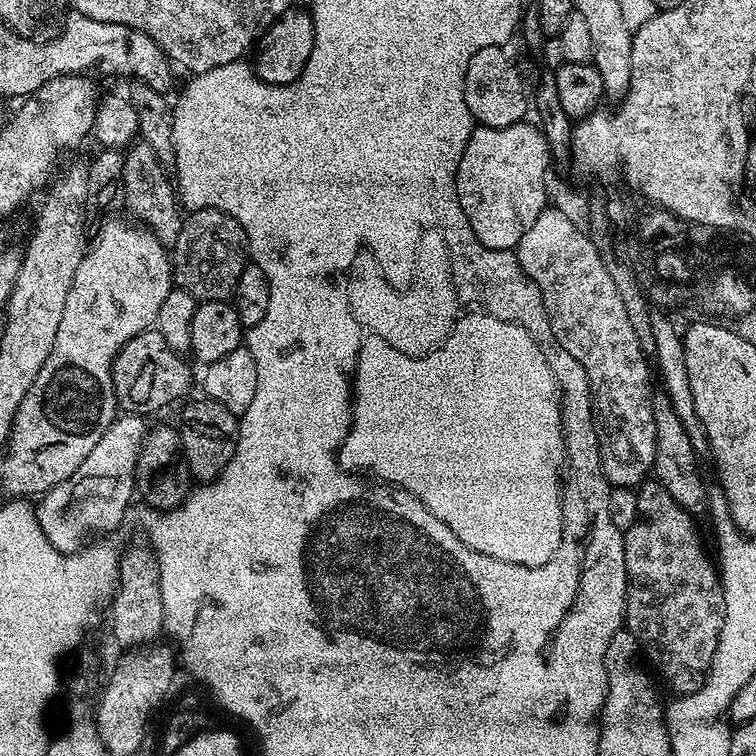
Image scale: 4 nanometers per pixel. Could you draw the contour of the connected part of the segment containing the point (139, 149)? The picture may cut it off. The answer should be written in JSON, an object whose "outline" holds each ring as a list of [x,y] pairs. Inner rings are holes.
{"outline":[[[136,142],[124,152],[124,178],[122,181],[122,204],[125,204],[131,215],[148,231],[155,234],[159,238],[161,244],[171,246],[176,243],[178,234],[184,225],[185,213],[182,211],[180,197],[177,189],[174,187],[173,181],[166,173],[165,165],[161,164],[160,159],[154,154],[154,150],[146,142]]]}

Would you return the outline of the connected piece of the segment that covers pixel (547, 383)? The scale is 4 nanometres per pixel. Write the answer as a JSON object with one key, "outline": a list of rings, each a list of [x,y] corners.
{"outline":[[[483,310],[465,311],[445,340],[423,354],[416,354],[420,356],[407,356],[402,349],[395,348],[390,341],[376,335],[380,334],[368,334],[361,339],[360,353],[356,356],[356,371],[352,377],[352,424],[338,449],[341,468],[353,474],[371,474],[377,481],[405,488],[410,495],[420,499],[430,514],[434,514],[434,518],[446,522],[456,537],[476,552],[527,568],[537,568],[550,562],[564,533],[564,511],[560,498],[566,457],[564,427],[560,417],[560,385],[552,373],[545,349],[534,342],[531,334],[522,326],[514,322],[502,322],[502,318],[494,318]]]}

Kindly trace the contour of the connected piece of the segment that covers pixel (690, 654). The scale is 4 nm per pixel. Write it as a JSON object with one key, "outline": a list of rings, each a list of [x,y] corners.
{"outline":[[[645,479],[636,496],[636,521],[624,532],[626,554],[626,628],[640,641],[643,655],[660,671],[660,676],[673,688],[673,693],[683,694],[698,690],[704,683],[708,667],[718,650],[718,638],[724,625],[724,586],[720,583],[717,565],[708,557],[704,540],[696,529],[693,513],[687,512],[655,479]]]}

